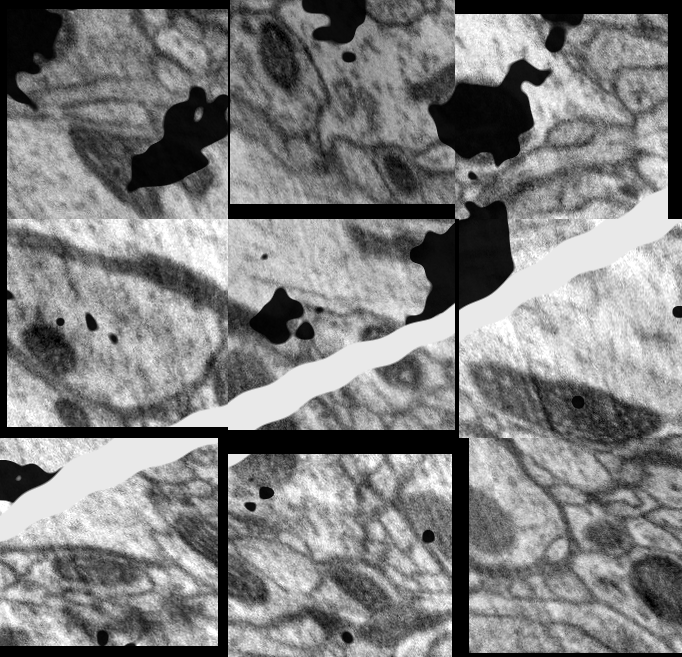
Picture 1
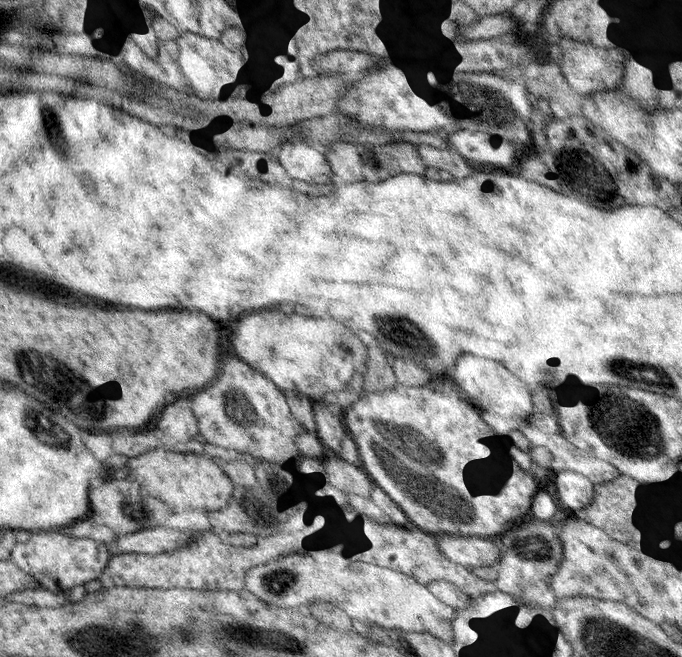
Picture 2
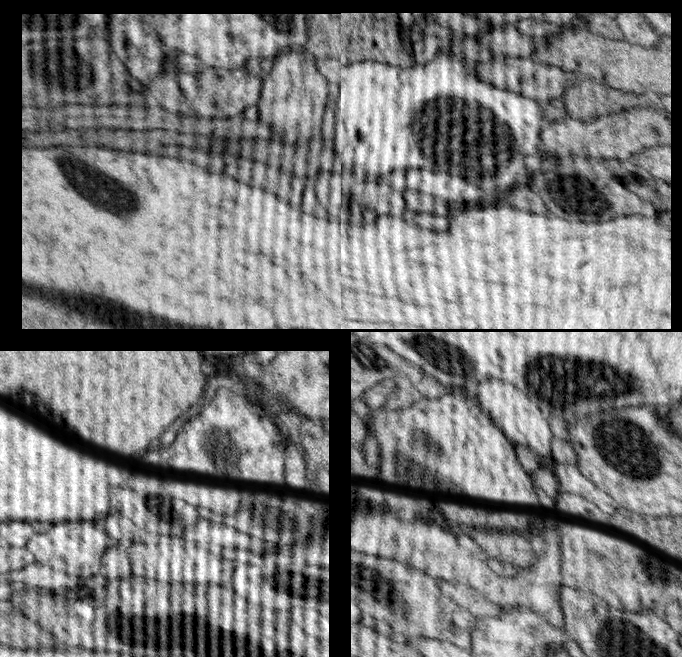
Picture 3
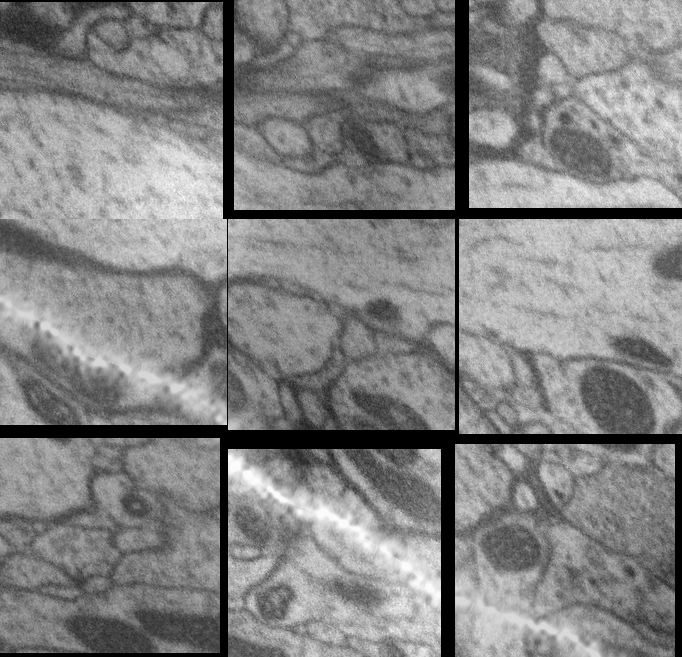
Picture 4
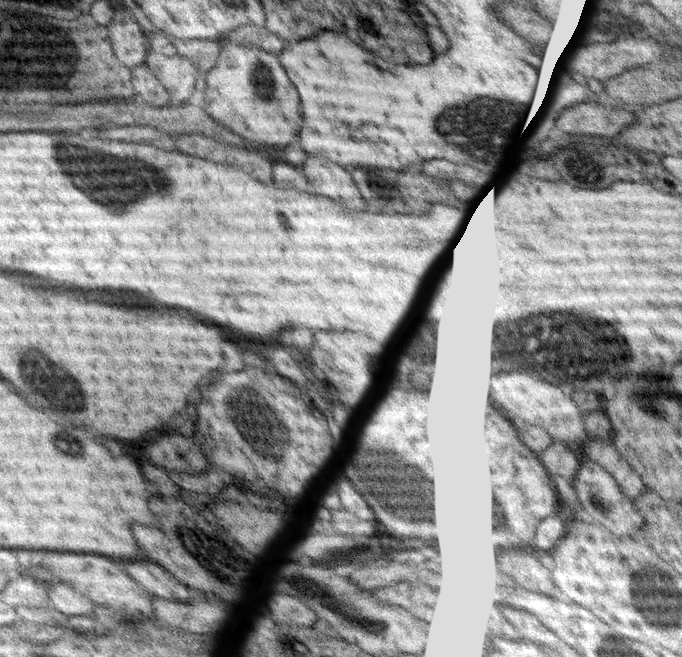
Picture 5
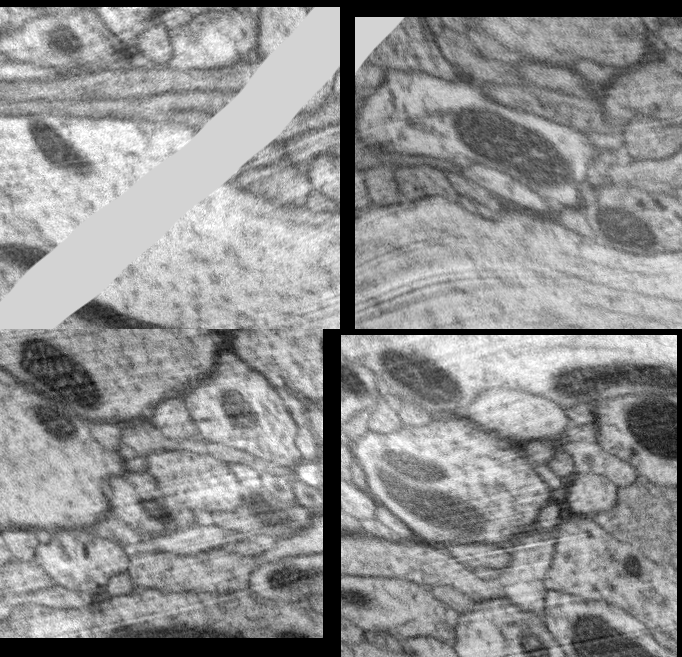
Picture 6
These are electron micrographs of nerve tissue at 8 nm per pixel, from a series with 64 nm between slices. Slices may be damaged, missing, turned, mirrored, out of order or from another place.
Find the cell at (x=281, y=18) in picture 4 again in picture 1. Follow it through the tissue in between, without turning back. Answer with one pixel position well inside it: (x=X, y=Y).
(x=259, y=57)

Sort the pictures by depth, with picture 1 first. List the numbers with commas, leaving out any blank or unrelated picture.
1, 5, 3, 6, 2, 4

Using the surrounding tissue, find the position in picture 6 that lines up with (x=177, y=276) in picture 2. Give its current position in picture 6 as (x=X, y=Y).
(x=192, y=300)

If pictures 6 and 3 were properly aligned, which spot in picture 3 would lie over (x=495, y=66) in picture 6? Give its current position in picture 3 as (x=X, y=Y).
(x=449, y=42)

